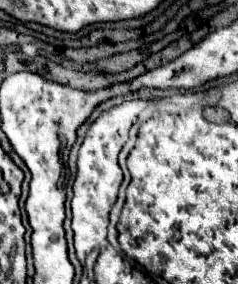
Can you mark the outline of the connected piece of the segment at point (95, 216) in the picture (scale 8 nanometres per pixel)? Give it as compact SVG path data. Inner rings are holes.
M128 100L120 106L114 106L102 112L92 126L80 146L78 152L78 174L74 180L72 190L72 230L74 233L74 248L76 256L84 266L86 254L98 248L106 249L108 216L116 202L118 188L122 184L122 170L118 166L118 152L128 140L128 130L136 122L136 116L144 108L144 100Z

